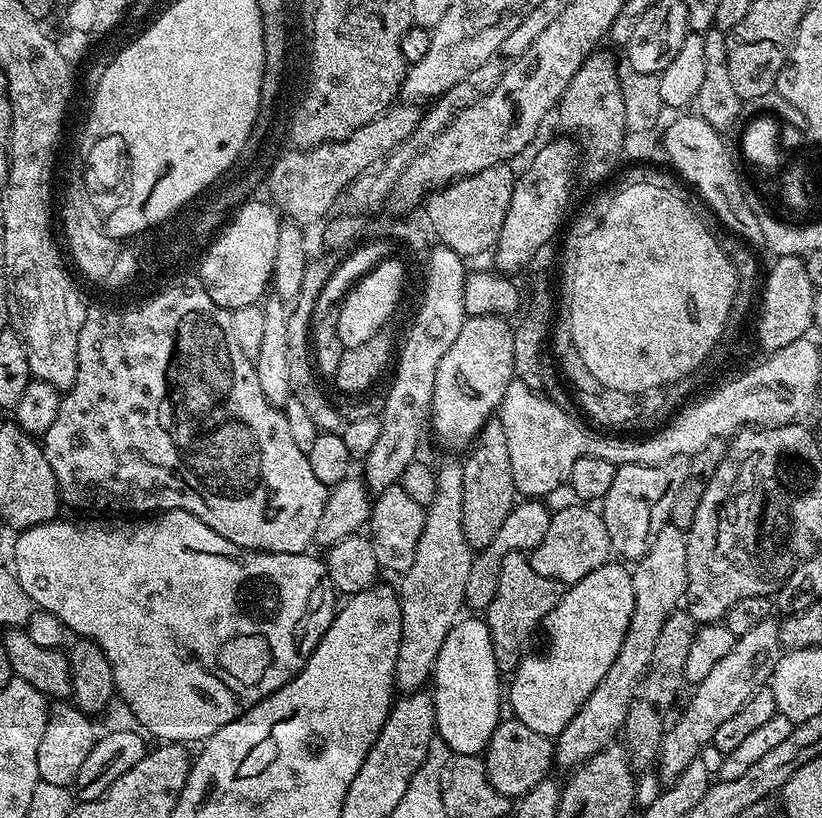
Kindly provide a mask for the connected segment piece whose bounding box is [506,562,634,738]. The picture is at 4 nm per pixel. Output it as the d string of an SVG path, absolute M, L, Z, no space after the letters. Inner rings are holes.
M609 562L603 568L596 568L582 579L575 581L565 591L564 597L554 606L548 615L548 656L525 655L511 673L512 685L507 685L506 702L512 708L515 719L522 721L530 730L538 730L538 734L555 738L578 714L578 710L590 698L594 686L606 678L606 670L610 670L610 662L618 658L618 650L622 650L622 642L626 638L626 630L630 626L630 618L634 614L634 582L631 571L626 567L619 568L615 562Z

